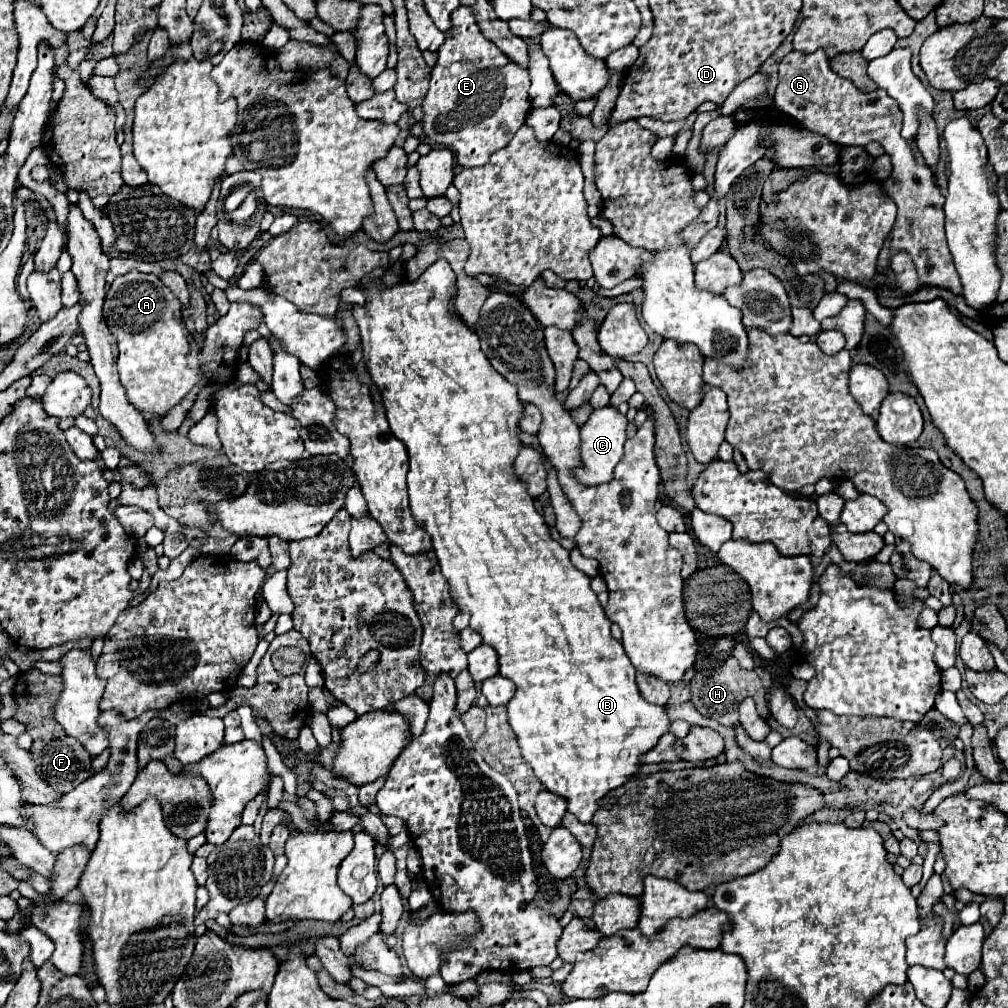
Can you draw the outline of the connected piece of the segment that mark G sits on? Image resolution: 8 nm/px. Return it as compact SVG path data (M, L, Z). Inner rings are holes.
M823 50L813 54L787 54L779 64L779 86L775 90L775 106L789 114L791 118L799 120L807 130L817 130L825 134L831 142L843 146L867 146L869 142L879 142L885 152L891 156L893 174L889 184L881 186L881 190L897 204L897 220L893 230L887 234L885 244L879 252L877 272L891 274L891 258L897 252L907 252L917 268L917 276L921 284L941 286L951 290L955 296L963 292L959 274L955 270L951 252L945 240L945 214L943 202L945 196L935 186L933 174L927 166L917 164L909 144L901 138L901 110L885 90L875 92L861 92L853 86L853 82L837 76L831 66L829 58L825 58Z

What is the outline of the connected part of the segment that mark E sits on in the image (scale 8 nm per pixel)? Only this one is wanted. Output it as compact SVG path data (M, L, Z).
M467 6L453 12L453 34L437 52L439 60L433 68L429 92L423 102L423 130L427 138L443 148L453 150L457 164L485 166L489 156L515 136L525 124L529 102L529 72L505 56L491 40L487 40L473 22Z

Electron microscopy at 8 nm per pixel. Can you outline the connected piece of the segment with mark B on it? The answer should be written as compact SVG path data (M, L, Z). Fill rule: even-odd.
M439 260L437 264L429 266L417 282L399 282L393 288L385 288L381 280L375 280L363 292L369 298L369 304L363 308L353 306L353 318L361 330L363 358L367 360L367 368L369 368L373 382L381 390L389 426L393 434L407 446L407 452L409 452L407 484L409 484L411 512L415 520L423 524L425 530L431 534L433 548L441 564L441 572L449 580L451 594L459 610L471 614L469 626L483 636L483 644L493 646L499 654L499 664L501 664L499 674L513 680L517 686L517 692L513 700L507 704L507 710L509 710L509 724L513 732L517 734L525 762L535 770L535 776L543 782L543 786L549 792L567 798L567 810L571 814L575 814L583 824L589 824L593 814L599 810L599 800L605 798L605 794L609 794L611 790L629 782L641 768L641 756L647 754L651 748L655 748L659 738L669 732L671 720L667 716L667 710L665 706L655 706L641 696L637 682L635 682L635 672L633 672L635 668L629 656L625 654L621 642L617 642L611 636L611 622L605 618L603 606L599 604L597 594L589 586L591 578L585 576L581 570L577 570L569 560L569 550L565 550L559 542L551 538L549 526L545 518L535 510L533 498L529 496L525 482L513 470L513 460L517 458L521 444L523 444L519 438L519 420L523 416L523 404L517 398L517 388L511 382L507 382L481 352L477 334L471 328L467 328L461 320L457 320L457 314L451 312L451 304L455 298L453 296L455 274L451 266L445 260Z

